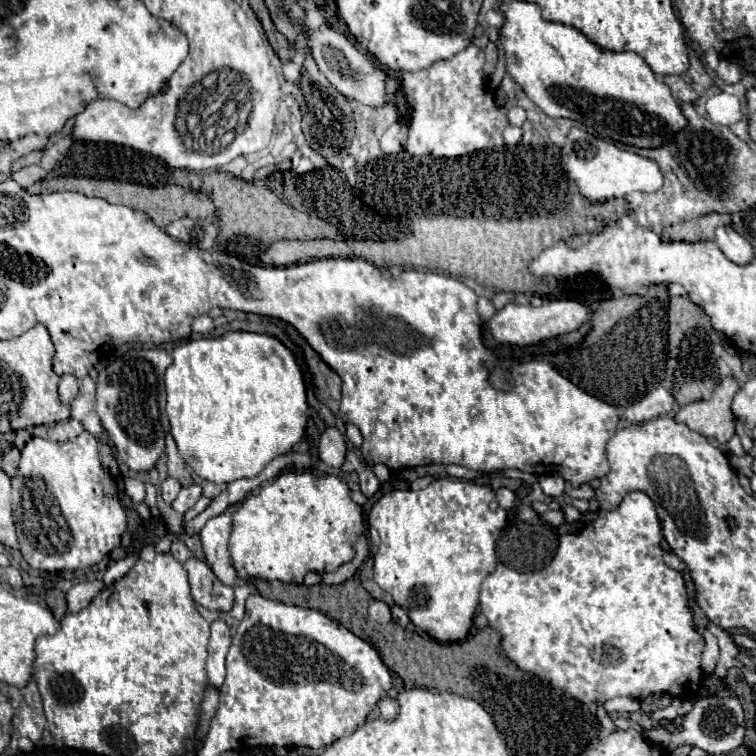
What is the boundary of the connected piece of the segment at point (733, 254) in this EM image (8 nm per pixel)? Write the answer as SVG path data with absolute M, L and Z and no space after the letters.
M732 226L716 228L716 244L734 264L750 264L750 260L754 260L754 250L750 242L740 236Z

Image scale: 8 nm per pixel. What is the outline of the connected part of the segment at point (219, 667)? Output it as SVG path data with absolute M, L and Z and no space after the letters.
M214 620L210 624L210 644L208 644L208 684L220 686L226 676L226 654L230 648L230 628L224 620Z

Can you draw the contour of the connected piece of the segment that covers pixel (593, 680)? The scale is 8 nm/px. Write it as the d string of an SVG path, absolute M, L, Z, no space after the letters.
M630 492L622 502L620 508L608 512L600 510L598 518L584 527L578 534L564 534L560 538L558 528L546 524L540 514L532 506L520 506L510 522L510 526L502 532L498 540L498 556L500 564L488 578L482 582L482 592L480 592L480 612L488 618L490 628L498 630L504 640L502 648L508 654L508 658L520 668L526 670L534 676L546 678L552 686L564 690L572 698L580 702L596 702L604 704L610 698L616 696L632 696L632 698L646 698L648 694L670 694L678 698L690 696L700 688L702 682L702 652L704 652L704 638L694 630L692 622L692 610L688 608L686 600L686 588L684 588L684 578L680 572L668 568L662 560L662 532L660 532L660 520L656 516L652 500L644 492Z

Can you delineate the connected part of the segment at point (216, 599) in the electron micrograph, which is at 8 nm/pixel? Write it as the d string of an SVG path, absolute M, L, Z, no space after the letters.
M190 558L184 562L184 568L188 572L188 580L196 604L202 604L204 608L214 612L230 612L230 608L234 606L232 586L224 586L204 560Z

